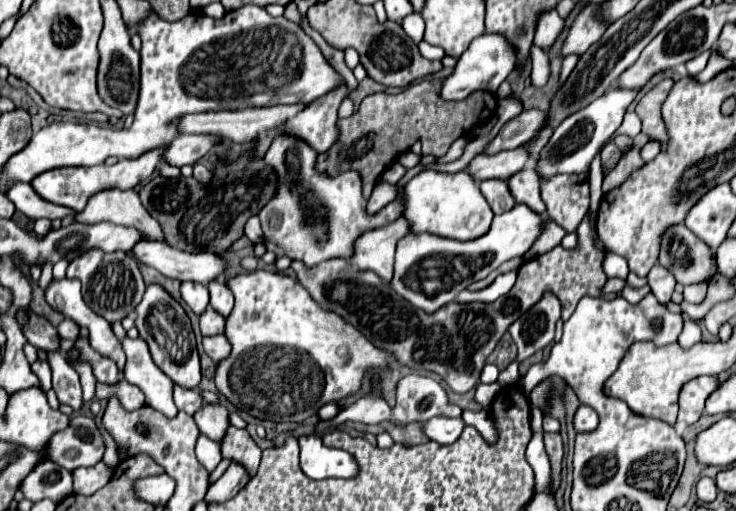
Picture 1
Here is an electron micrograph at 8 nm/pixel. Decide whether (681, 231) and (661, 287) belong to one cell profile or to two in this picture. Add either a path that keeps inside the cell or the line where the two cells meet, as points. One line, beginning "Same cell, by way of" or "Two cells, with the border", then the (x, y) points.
Two cells, with the border (658, 262), (660, 263), (660, 265), (662, 265), (662, 267), (666, 267), (668, 271), (671, 271), (674, 274), (675, 280), (677, 282)

